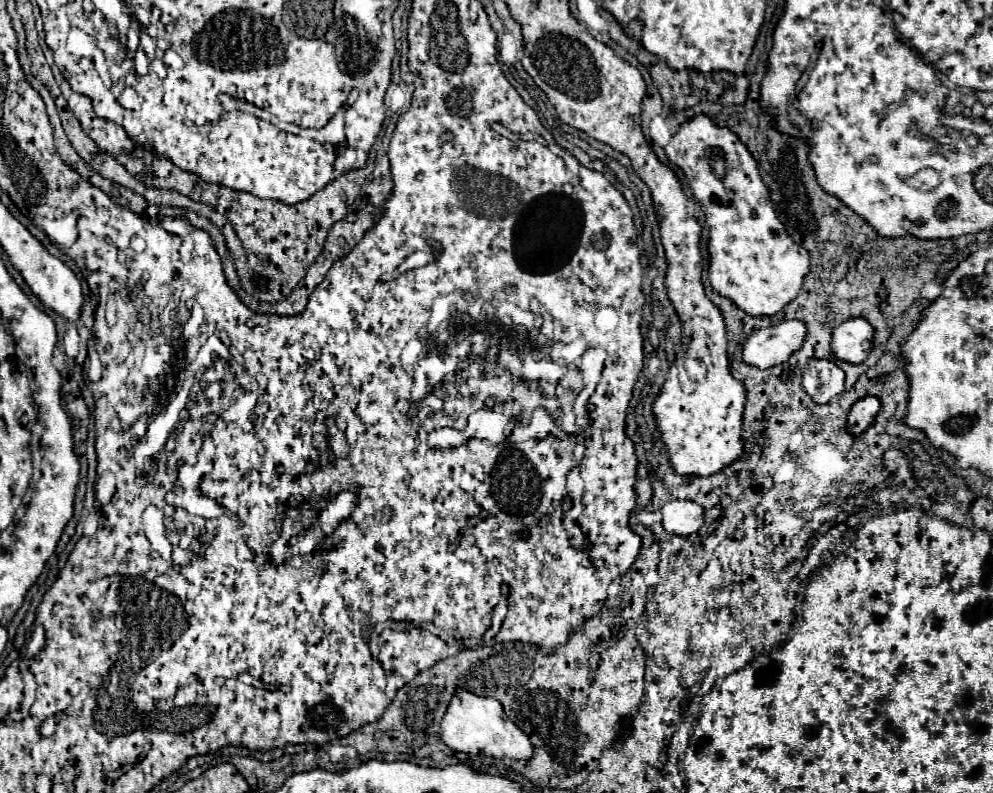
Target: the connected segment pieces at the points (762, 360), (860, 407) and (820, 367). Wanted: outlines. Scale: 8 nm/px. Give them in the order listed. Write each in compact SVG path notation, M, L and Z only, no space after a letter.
M785 320L765 330L753 332L743 344L743 360L757 368L771 368L789 360L807 336L807 326L801 320Z
M865 396L859 402L855 402L849 412L849 424L847 424L849 432L851 434L865 432L873 424L879 410L881 410L881 402L877 396Z
M811 360L803 370L803 390L817 404L827 404L845 390L845 372L831 360Z

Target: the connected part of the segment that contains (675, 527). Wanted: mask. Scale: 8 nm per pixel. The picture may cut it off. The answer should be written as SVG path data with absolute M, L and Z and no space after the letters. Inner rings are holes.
M671 500L661 508L663 528L677 536L689 536L703 526L703 508L691 500Z

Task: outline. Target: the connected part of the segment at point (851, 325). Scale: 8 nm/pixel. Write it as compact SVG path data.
M851 318L833 330L831 350L839 360L861 364L873 348L873 332L865 318Z

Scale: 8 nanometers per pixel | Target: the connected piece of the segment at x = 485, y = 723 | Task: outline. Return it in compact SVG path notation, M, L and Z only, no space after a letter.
M457 692L443 716L439 736L445 746L465 754L483 754L499 760L529 760L533 746L529 738L505 716L503 706L495 698L481 698L471 692Z

